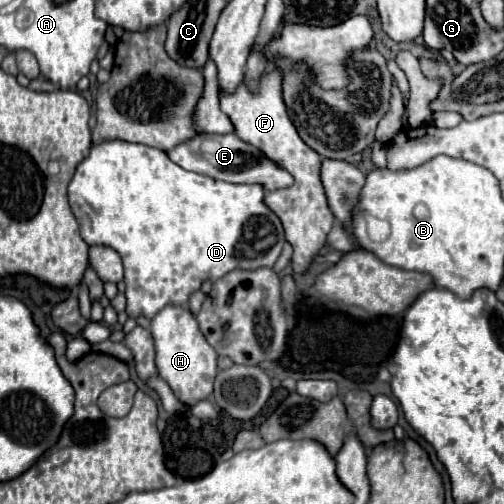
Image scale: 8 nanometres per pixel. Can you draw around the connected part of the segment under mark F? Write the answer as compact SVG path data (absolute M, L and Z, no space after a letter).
M279 69L265 73L261 77L259 93L253 95L245 85L239 85L235 93L221 97L221 111L227 113L235 127L235 135L245 143L261 149L269 161L277 161L281 169L289 169L289 175L295 179L289 189L277 189L265 193L265 205L281 219L285 229L285 239L293 247L293 271L307 273L311 261L319 255L321 247L327 243L327 235L333 227L333 213L327 207L325 191L321 185L321 157L303 143L297 129L293 127L285 103L281 97L281 73Z

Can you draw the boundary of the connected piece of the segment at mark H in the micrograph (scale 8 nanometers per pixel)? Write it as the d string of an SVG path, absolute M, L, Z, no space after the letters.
M167 305L151 319L151 335L155 339L155 365L157 373L173 389L175 397L193 407L203 399L209 399L213 393L213 381L217 375L217 353L205 341L197 319L185 307Z

